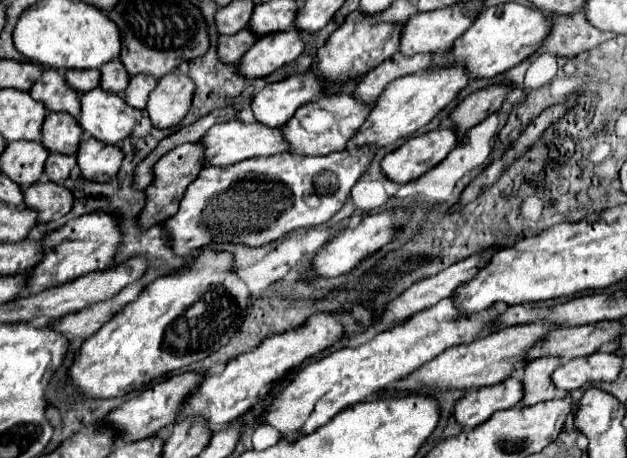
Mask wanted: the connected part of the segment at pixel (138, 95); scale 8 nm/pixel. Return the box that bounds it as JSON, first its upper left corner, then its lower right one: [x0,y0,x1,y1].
[123,74,157,110]

